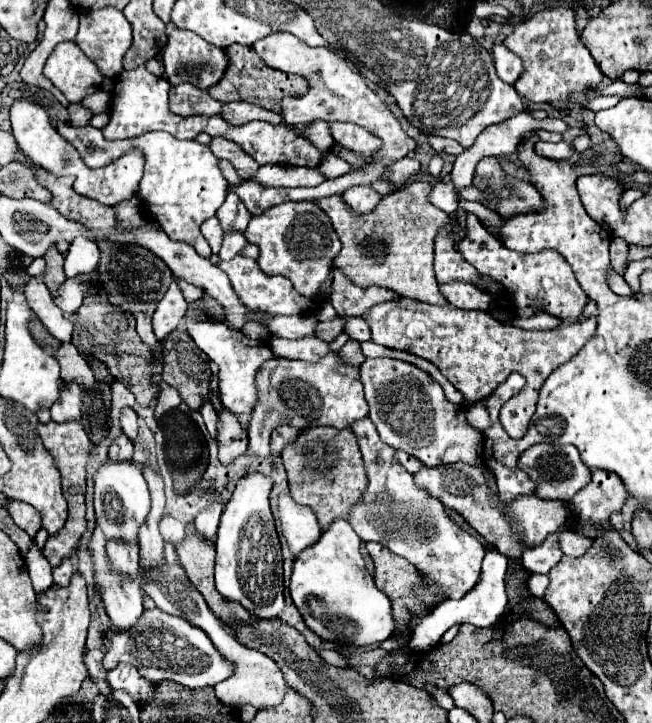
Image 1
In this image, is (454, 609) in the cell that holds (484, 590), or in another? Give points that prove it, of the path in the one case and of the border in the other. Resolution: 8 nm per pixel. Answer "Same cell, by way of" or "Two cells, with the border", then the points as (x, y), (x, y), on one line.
Same cell, by way of (469, 603)

